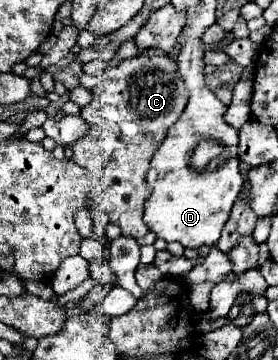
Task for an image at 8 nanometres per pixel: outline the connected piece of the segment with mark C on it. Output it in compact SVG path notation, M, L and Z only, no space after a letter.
M138 53L138 57L124 59L116 67L106 69L100 75L100 83L92 89L92 101L80 111L90 131L72 147L72 159L98 181L94 205L102 207L110 215L110 221L120 225L122 235L134 237L140 245L156 241L156 235L148 231L142 219L144 203L150 195L144 175L156 147L164 141L168 127L182 115L186 103L188 91L184 79L180 79L178 61L168 55L144 57Z

